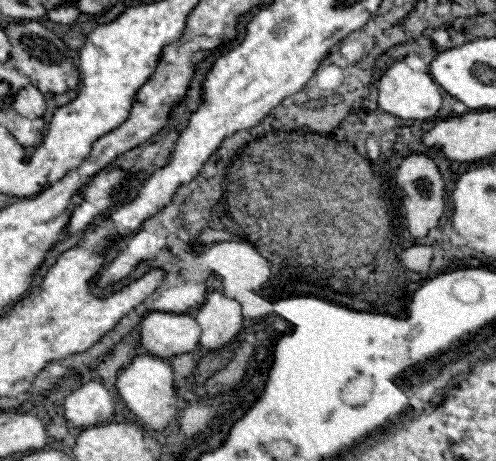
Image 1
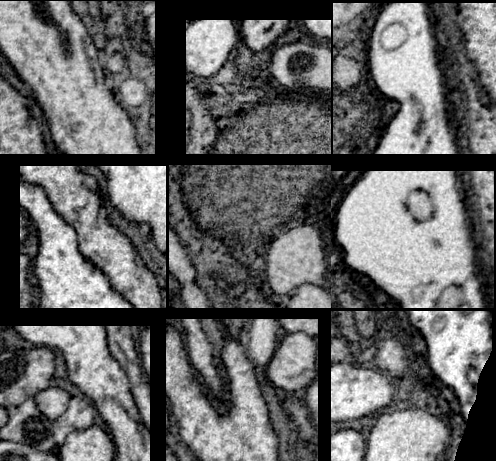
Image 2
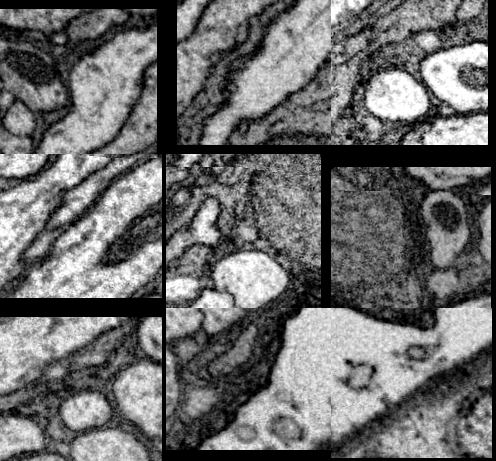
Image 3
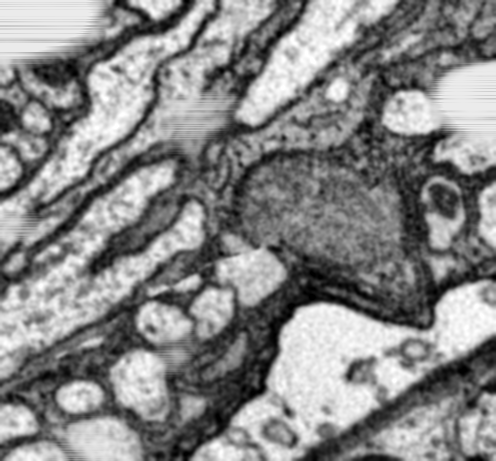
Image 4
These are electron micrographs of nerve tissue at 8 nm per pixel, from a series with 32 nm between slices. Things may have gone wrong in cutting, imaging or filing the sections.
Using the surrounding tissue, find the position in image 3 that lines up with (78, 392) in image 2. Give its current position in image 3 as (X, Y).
(37, 140)

